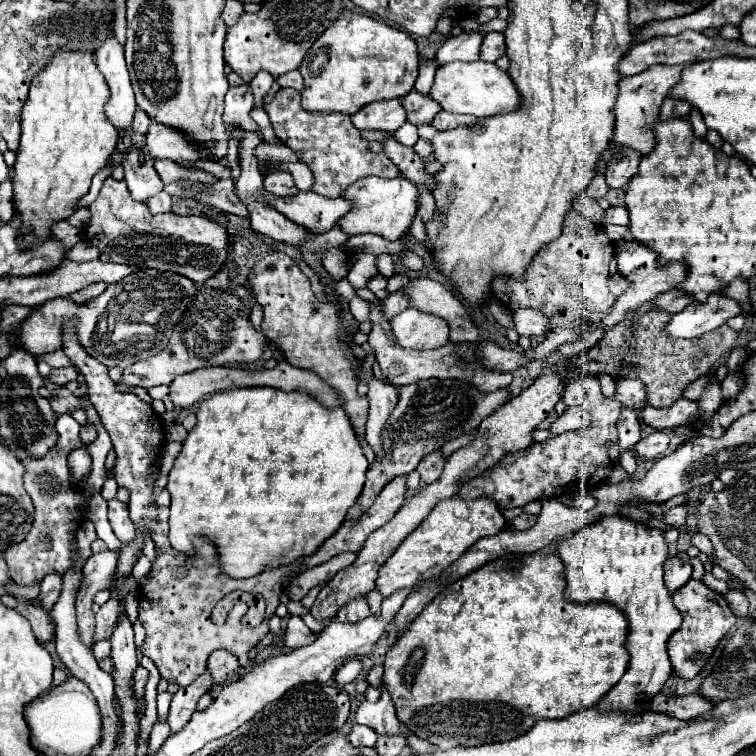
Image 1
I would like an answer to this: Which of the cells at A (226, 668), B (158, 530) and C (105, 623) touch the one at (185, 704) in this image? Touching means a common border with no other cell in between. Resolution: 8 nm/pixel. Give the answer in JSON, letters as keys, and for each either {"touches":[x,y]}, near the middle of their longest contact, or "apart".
{"A":{"touches":[211,677]},"B":{"touches":[194,679]},"C":"apart"}

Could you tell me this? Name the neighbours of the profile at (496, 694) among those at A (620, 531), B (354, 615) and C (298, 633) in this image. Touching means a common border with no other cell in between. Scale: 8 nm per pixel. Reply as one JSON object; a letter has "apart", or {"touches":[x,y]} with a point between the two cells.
{"A":{"touches":[599,601]},"B":"apart","C":"apart"}

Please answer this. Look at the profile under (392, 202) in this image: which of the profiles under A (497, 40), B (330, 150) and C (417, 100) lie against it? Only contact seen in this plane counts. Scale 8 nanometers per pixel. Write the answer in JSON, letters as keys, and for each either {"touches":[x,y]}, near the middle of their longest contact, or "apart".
{"A":"apart","B":{"touches":[371,175]},"C":"apart"}

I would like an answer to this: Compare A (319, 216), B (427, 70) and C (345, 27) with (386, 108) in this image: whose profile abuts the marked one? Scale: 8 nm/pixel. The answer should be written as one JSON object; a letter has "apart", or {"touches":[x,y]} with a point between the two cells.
{"A":"apart","B":"apart","C":{"touches":[374,101]}}

